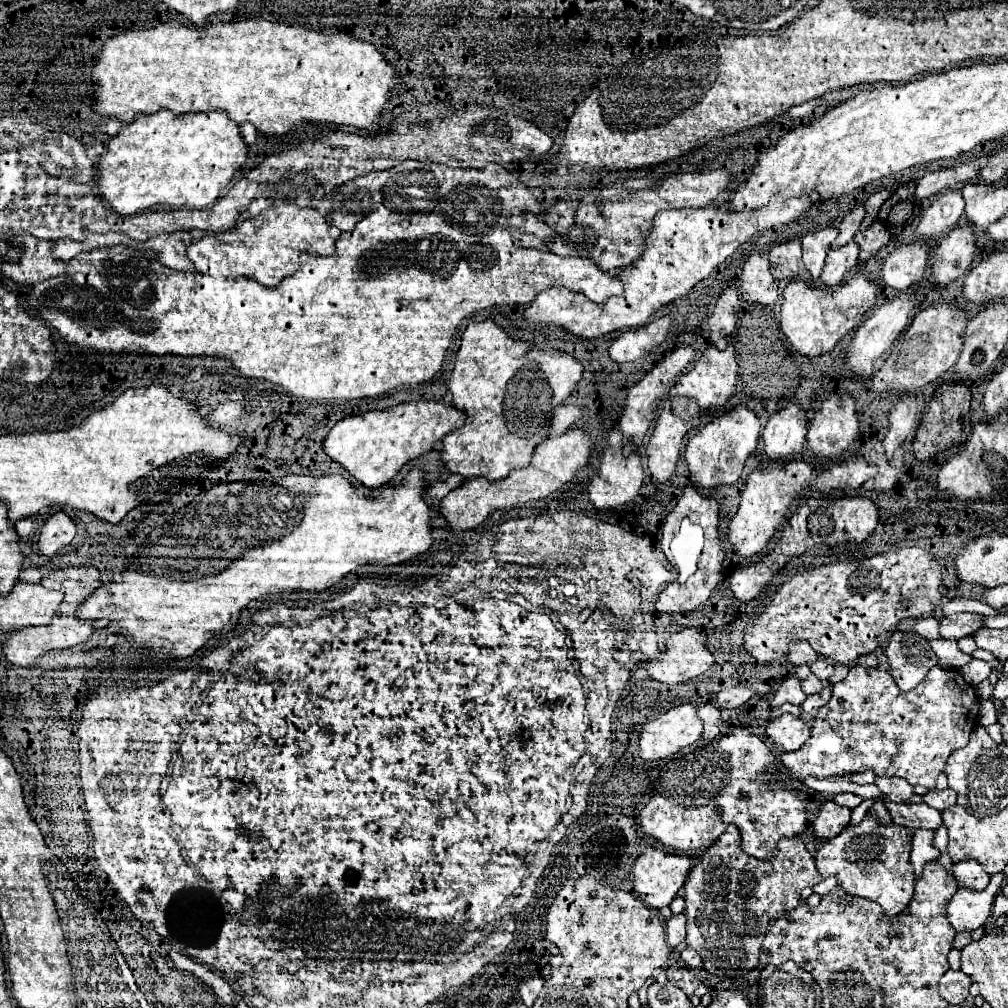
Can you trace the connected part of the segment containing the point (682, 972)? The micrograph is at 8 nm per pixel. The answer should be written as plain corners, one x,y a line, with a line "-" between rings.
668,967
666,975
668,975
668,981
680,987
686,995
694,995
694,991
700,985
700,979
688,967

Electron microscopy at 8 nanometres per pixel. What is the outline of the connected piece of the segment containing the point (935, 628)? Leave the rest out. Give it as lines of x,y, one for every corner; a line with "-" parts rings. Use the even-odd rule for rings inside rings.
930,617
930,619
918,619
916,621
916,625
914,625
914,631
918,633
918,635
922,635
922,637
926,637
928,641
932,641
932,639
942,639
940,637
940,623
934,619
934,617

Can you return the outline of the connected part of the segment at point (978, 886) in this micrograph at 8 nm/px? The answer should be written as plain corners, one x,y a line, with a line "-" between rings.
965,859
962,863
956,863
952,867
952,871
954,871
954,877
958,879
958,883
972,891
986,889
986,885
990,881
990,875
975,859

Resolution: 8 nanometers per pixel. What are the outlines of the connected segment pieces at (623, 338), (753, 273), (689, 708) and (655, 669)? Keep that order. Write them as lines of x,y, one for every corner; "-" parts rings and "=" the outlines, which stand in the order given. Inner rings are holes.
668,315
654,319
646,327
622,333
612,343
608,353
618,363
626,363
626,361
634,361
638,357
644,357
644,355
652,353
660,343
666,341
670,327
672,327
672,319
=
752,255
744,263
739,287
735,289
738,290
740,299
748,303
774,305
778,301
778,281
770,275
768,259
764,255
=
690,703
668,709
666,713
640,725
638,753
644,761
666,759
692,745
702,735
702,719
=
694,627
690,629
682,629
680,633
672,635
668,639
668,645
666,645
666,651
662,653
662,659
658,661
647,661
638,665
637,667
644,667
649,677
654,677
662,683
682,683
682,681
688,681
692,677
698,677
702,673
706,673
710,667
714,665
714,655
712,651
704,645
704,639
702,639
702,633

